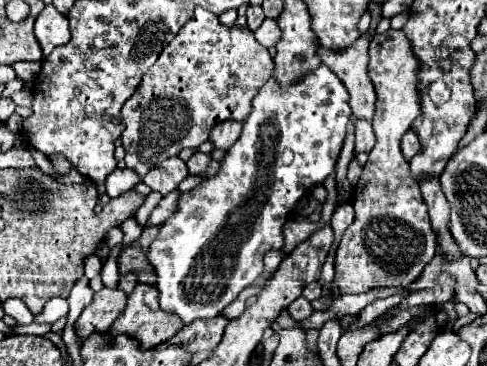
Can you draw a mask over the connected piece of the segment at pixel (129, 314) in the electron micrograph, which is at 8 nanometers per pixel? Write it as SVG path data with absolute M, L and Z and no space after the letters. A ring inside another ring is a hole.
M138 283L128 295L124 315L112 325L112 335L128 333L142 343L142 347L156 347L174 337L184 323L178 315L164 315L158 305L158 289L148 283Z

